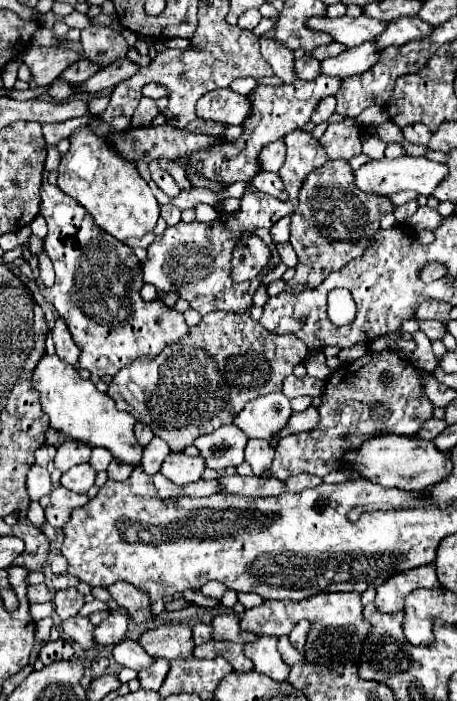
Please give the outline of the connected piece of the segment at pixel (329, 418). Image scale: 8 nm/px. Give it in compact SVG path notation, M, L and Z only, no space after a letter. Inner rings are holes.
M368 351L364 357L342 363L326 381L326 389L322 395L320 423L316 429L308 433L280 437L276 445L276 457L270 467L270 473L286 481L292 475L312 473L312 475L328 475L330 471L340 471L344 467L344 455L358 451L360 445L378 435L416 435L424 421L432 419L434 405L424 393L422 375L412 365L398 357L396 351ZM388 371L392 377L388 383L382 383L380 375Z

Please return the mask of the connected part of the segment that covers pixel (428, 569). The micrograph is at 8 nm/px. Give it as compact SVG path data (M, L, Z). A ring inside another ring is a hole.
M422 565L418 569L410 569L406 573L398 573L390 577L384 585L380 585L376 591L376 607L382 613L394 613L404 609L404 599L414 589L440 589L440 581L436 577L436 565Z

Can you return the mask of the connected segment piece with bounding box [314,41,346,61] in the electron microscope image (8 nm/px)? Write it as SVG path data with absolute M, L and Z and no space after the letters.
M330 43L330 45L322 45L322 47L318 47L318 49L314 49L314 57L318 59L318 61L324 61L324 59L328 59L328 57L336 57L338 53L342 53L346 47L342 45L342 43Z

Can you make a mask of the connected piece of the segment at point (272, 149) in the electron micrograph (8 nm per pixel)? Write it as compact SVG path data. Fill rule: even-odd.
M278 139L270 145L264 145L262 153L260 153L260 163L264 171L278 171L284 163L284 155L286 155L286 145L284 139Z

